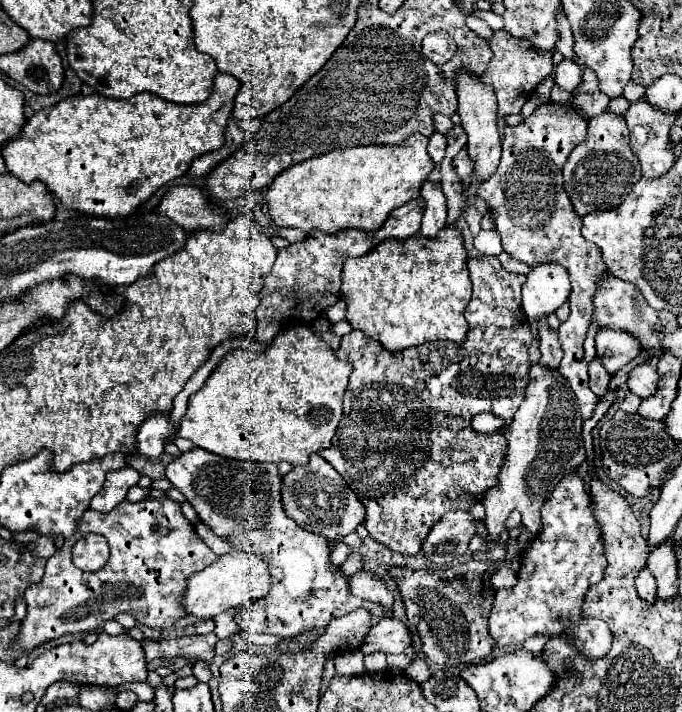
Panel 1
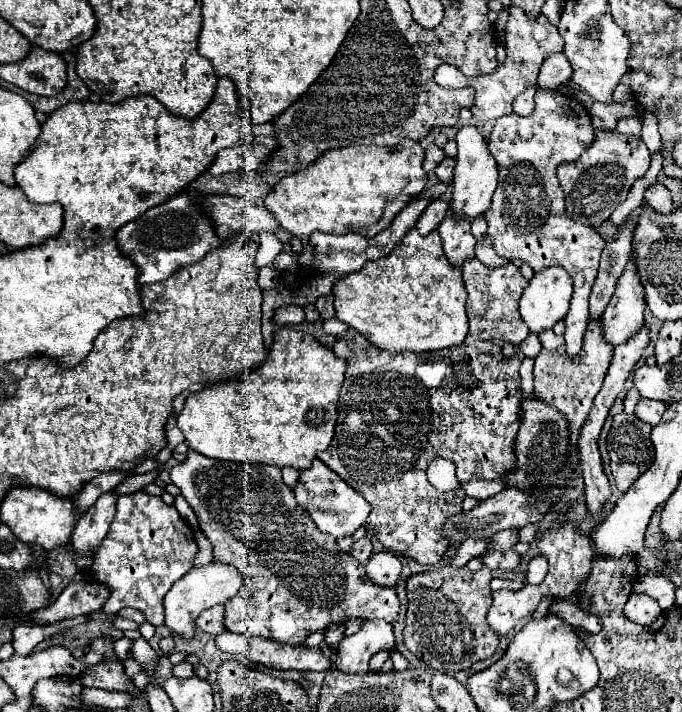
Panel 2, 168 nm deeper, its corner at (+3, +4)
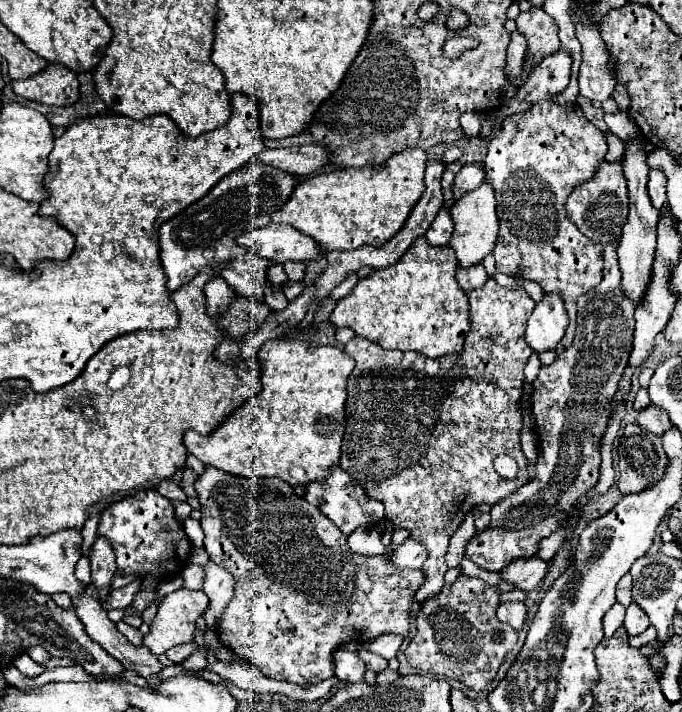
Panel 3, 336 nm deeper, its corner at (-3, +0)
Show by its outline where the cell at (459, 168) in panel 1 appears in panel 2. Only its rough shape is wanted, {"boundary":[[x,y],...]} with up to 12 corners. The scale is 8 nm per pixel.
{"boundary":[[444,158],[436,168],[442,182],[450,182],[454,176],[454,160]]}

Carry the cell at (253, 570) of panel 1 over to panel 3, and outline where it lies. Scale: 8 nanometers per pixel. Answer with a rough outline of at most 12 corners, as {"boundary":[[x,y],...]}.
{"boundary":[[188,588],[164,596],[144,636],[160,656],[194,642],[210,600]]}

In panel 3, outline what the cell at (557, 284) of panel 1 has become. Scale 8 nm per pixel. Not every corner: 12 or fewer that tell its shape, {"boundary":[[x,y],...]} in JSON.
{"boundary":[[560,292],[544,294],[528,318],[526,342],[556,348],[568,314]]}

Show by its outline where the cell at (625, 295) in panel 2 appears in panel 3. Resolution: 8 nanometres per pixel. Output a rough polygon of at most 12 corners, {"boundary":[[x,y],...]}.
{"boundary":[[640,140],[624,152],[630,214],[618,262],[622,294],[642,304],[652,278],[658,210]]}

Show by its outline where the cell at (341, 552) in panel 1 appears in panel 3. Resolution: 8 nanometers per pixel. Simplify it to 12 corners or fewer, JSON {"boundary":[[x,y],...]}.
{"boundary":[[358,528],[348,536],[356,554],[380,556],[386,552],[378,528]]}

